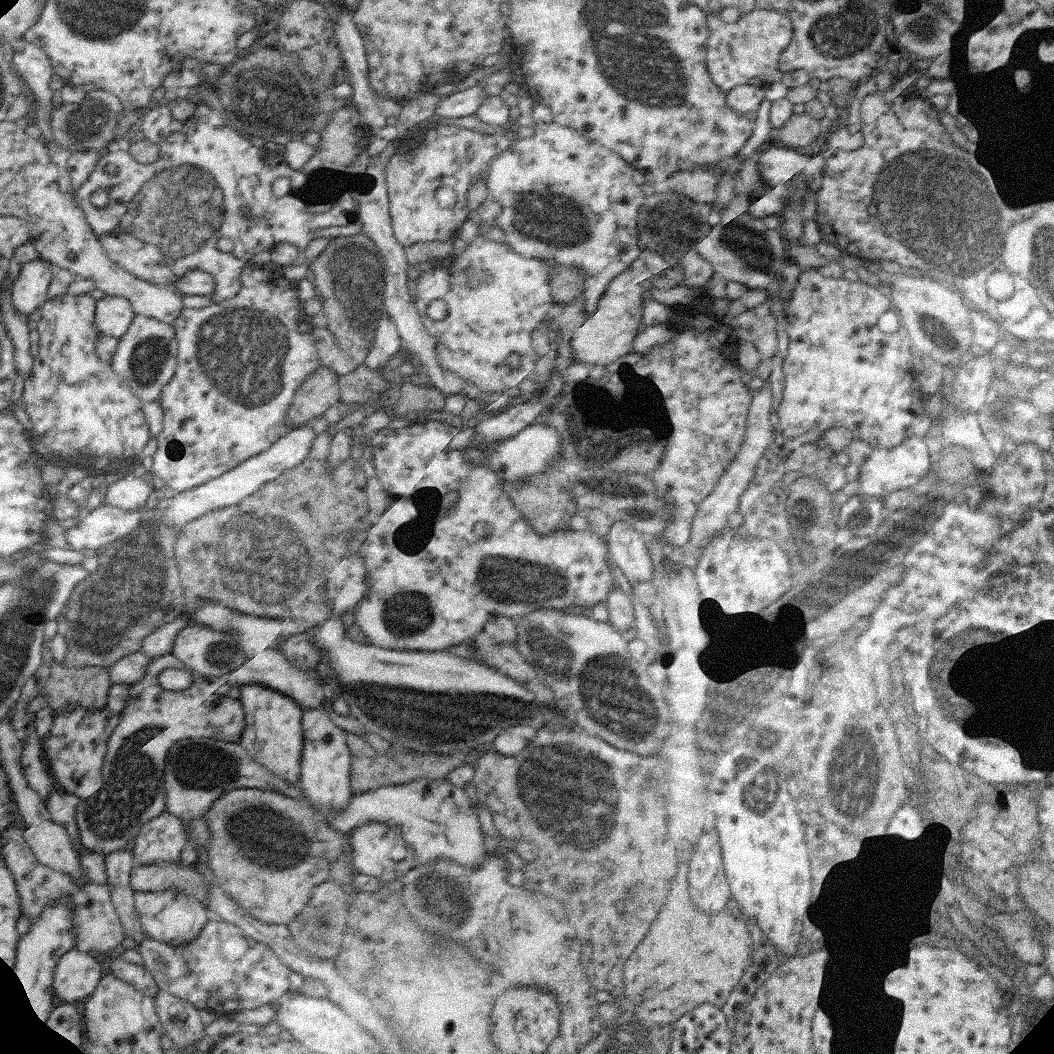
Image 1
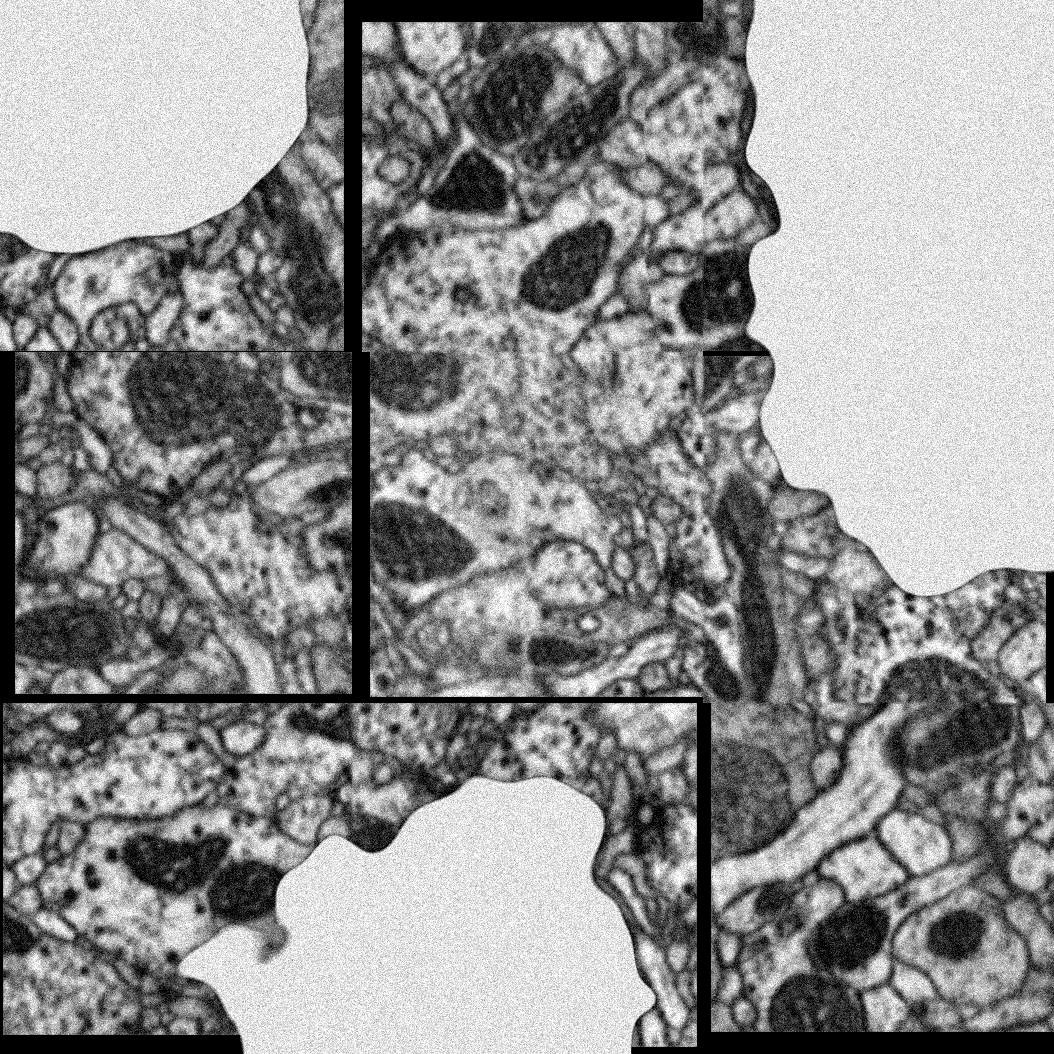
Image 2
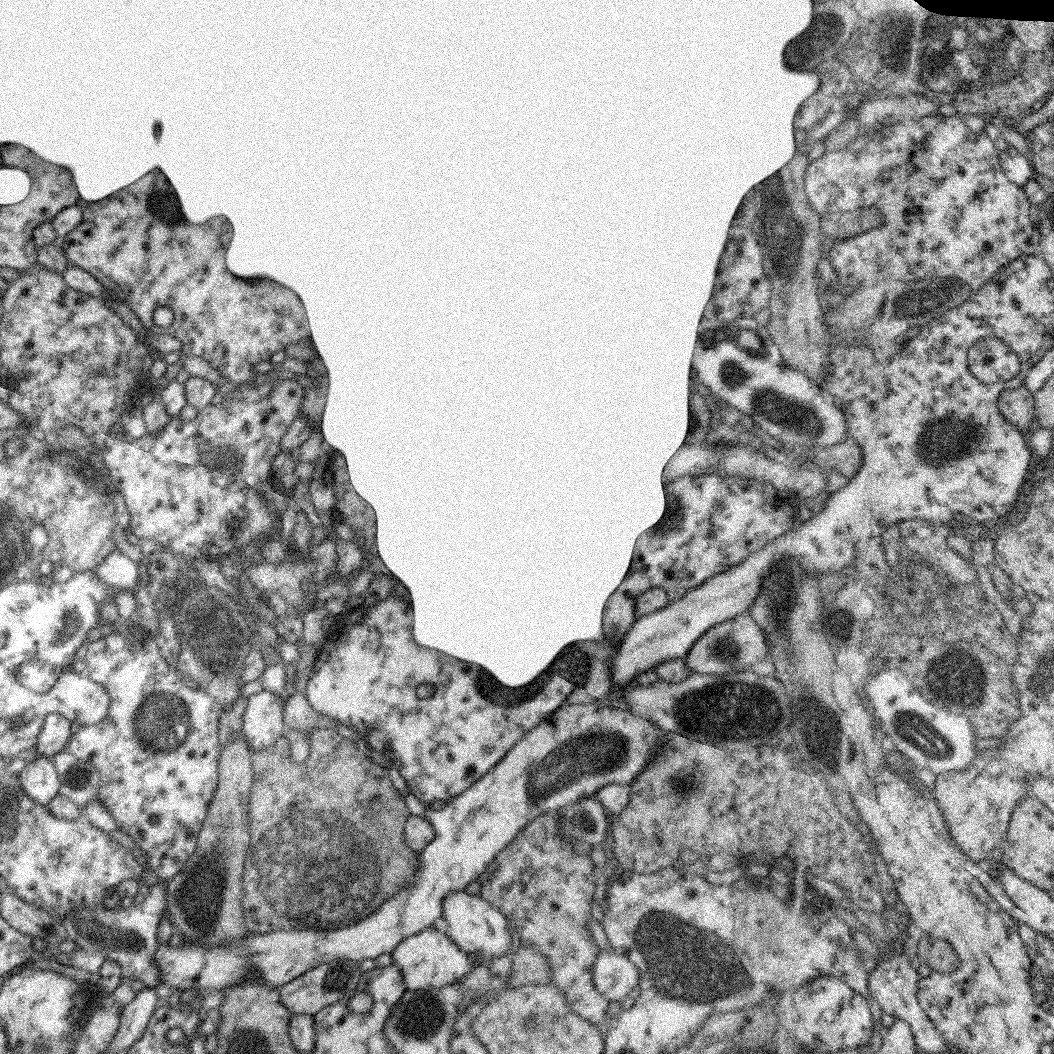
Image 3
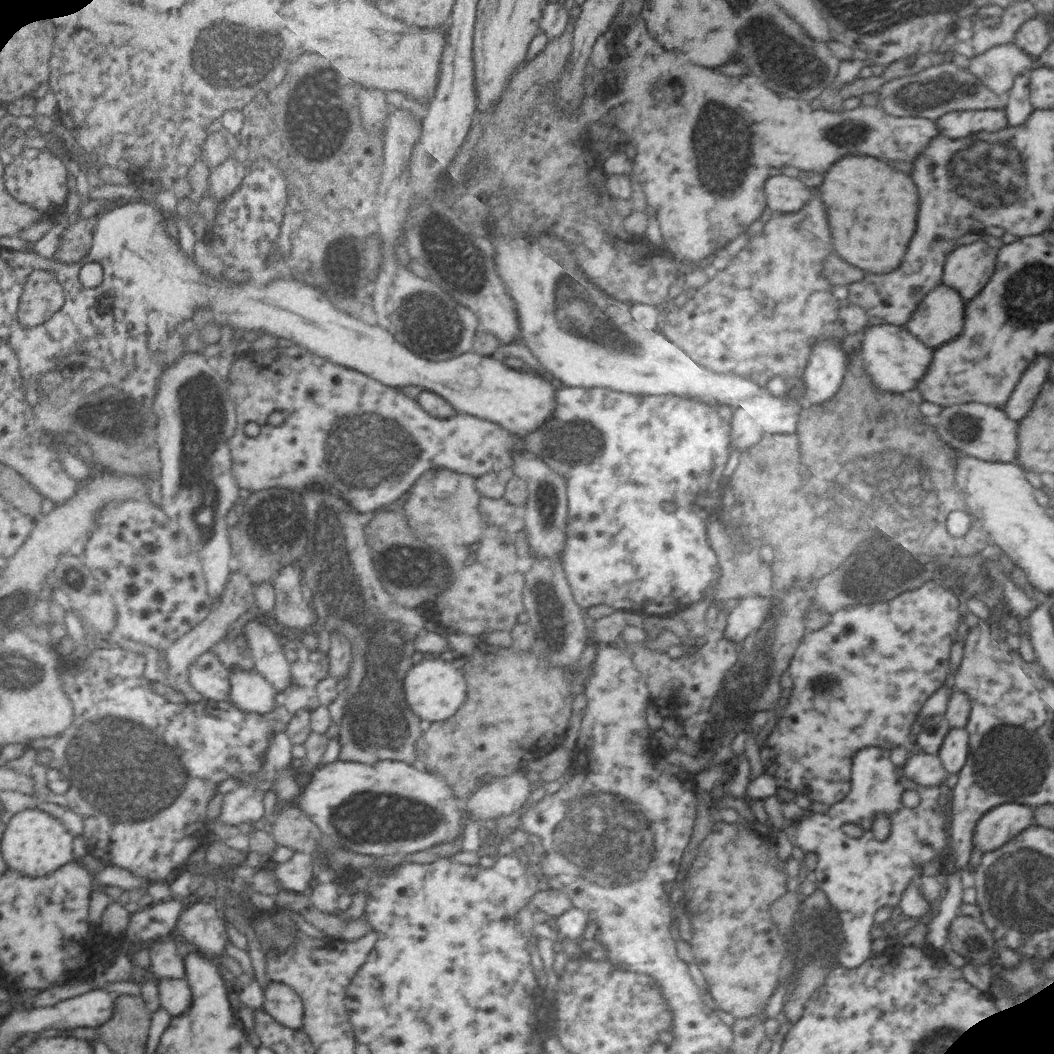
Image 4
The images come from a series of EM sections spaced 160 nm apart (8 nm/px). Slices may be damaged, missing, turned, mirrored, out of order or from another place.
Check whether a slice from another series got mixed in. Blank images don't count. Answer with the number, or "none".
none

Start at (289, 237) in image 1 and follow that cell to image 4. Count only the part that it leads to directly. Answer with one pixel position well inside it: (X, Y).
(858, 877)

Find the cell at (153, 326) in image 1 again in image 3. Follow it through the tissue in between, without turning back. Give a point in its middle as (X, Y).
(79, 782)

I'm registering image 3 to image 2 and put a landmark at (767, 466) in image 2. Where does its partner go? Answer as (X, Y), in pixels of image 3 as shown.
(817, 188)

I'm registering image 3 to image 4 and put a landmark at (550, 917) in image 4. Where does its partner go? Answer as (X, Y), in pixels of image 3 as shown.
(187, 373)

